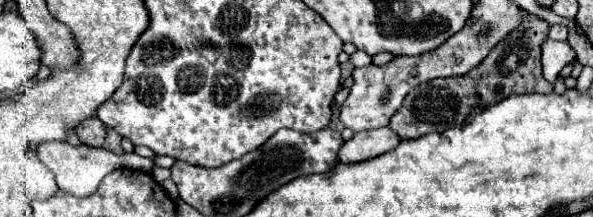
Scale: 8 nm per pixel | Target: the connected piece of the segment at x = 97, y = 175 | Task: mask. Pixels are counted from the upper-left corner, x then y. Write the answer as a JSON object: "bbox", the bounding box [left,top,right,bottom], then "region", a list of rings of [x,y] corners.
{"bbox":[37,140,153,198],"region":[[[47,140],[47,142],[41,142],[37,146],[37,156],[41,162],[45,162],[45,166],[55,174],[55,180],[57,180],[57,186],[59,190],[63,192],[69,192],[69,194],[75,194],[79,198],[83,196],[89,196],[97,190],[99,182],[113,170],[119,168],[127,168],[130,170],[143,171],[151,170],[153,168],[153,160],[149,158],[141,158],[139,154],[113,154],[105,148],[89,148],[89,146],[83,146],[83,144],[69,144],[67,140]]]}

